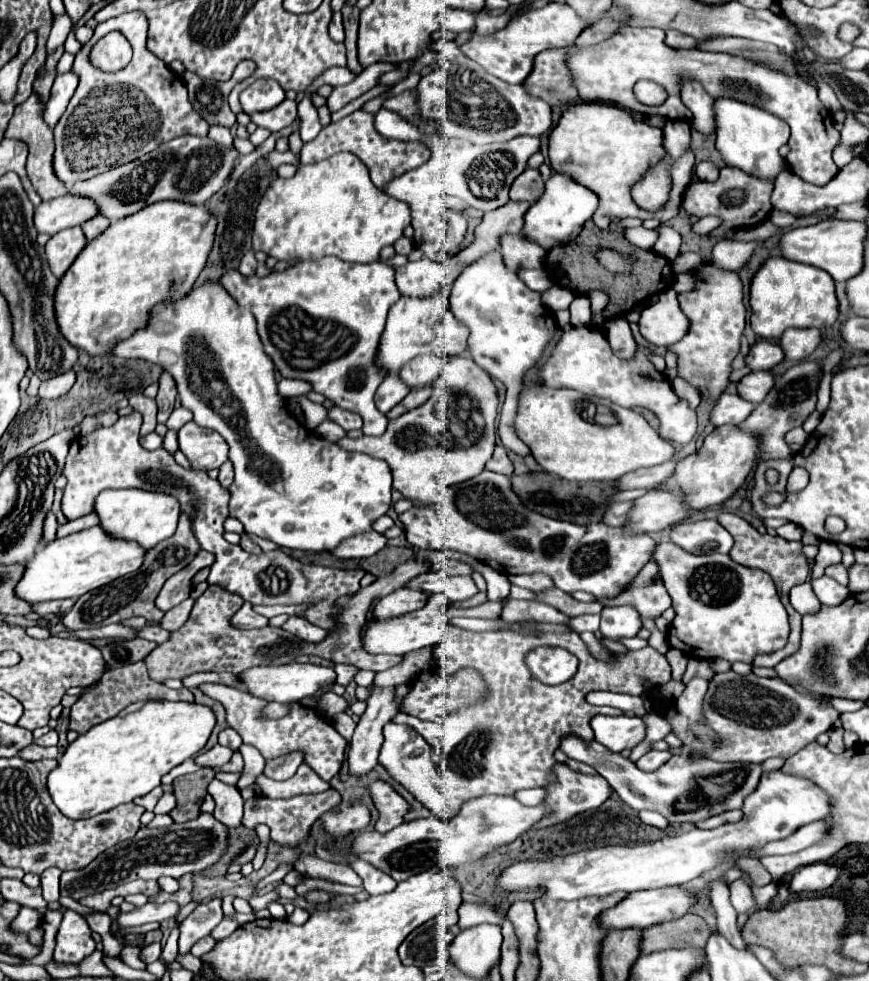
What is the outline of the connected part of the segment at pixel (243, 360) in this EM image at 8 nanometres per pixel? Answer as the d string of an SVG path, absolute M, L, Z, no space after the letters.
M205 282L177 302L159 302L149 312L145 328L119 342L113 354L163 366L175 378L181 404L193 412L195 422L217 430L227 440L229 460L235 466L235 480L229 486L229 514L243 522L245 532L285 548L333 552L345 538L369 532L373 522L391 508L391 474L387 462L361 452L347 452L301 428L299 420L287 412L285 400L277 394L273 360L261 346L253 314L243 314L221 284Z

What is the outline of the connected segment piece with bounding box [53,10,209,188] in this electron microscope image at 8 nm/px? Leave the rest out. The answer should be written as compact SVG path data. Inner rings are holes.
M125 12L121 16L109 18L101 24L97 24L92 38L81 46L81 50L75 54L73 62L73 72L79 78L77 94L71 98L65 114L57 122L53 134L55 134L55 160L53 168L59 180L65 182L65 186L71 188L73 182L77 180L87 180L99 172L105 172L107 168L113 168L117 164L131 162L147 152L153 152L159 144L183 136L183 134L193 134L205 138L209 132L209 124L193 110L185 84L181 82L181 76L177 76L173 70L167 68L165 62L161 62L155 54L149 54L147 48L147 18L143 12ZM113 30L119 30L125 34L125 38L133 46L133 60L119 72L107 74L89 64L89 48L92 48L105 34Z

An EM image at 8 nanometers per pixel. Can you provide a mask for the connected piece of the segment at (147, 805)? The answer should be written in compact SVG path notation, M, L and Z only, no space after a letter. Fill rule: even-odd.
M157 786L157 788L155 788L155 790L151 790L149 794L145 794L145 796L139 796L139 798L135 798L133 802L135 802L135 804L139 804L139 806L143 806L145 810L153 810L161 794L163 794L163 788L161 788L161 786Z

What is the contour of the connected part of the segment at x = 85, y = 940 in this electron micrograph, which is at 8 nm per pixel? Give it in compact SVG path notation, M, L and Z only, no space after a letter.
M73 910L63 914L53 954L55 964L79 964L95 952L95 940L85 918Z

